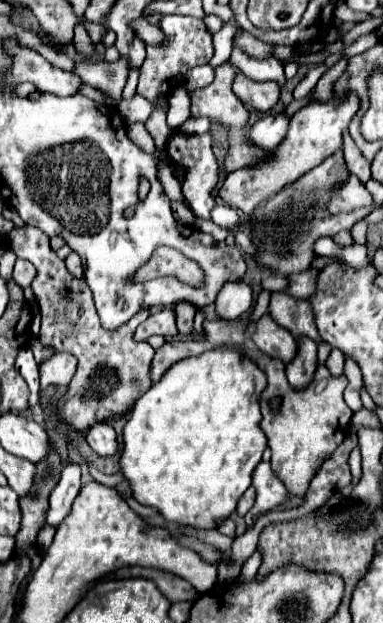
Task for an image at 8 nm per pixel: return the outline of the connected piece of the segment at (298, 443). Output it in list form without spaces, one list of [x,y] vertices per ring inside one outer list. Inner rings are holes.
[[[244,349],[242,355],[246,355],[250,361],[254,361],[266,373],[266,379],[268,379],[268,387],[260,395],[260,409],[262,409],[260,427],[268,437],[268,447],[272,449],[272,471],[276,471],[276,475],[280,479],[284,479],[284,483],[286,483],[288,491],[292,491],[292,495],[304,495],[312,477],[320,469],[322,461],[334,453],[334,449],[346,437],[346,431],[348,431],[346,427],[350,427],[352,411],[342,399],[342,391],[346,389],[348,379],[344,375],[332,377],[328,367],[318,363],[312,383],[304,389],[294,389],[286,381],[286,373],[284,373],[286,365],[280,359],[262,355],[256,349]],[[320,379],[326,379],[328,385],[324,391],[316,393],[314,385]],[[276,395],[282,397],[282,407],[280,407],[280,413],[274,417],[268,409],[268,401]]]

